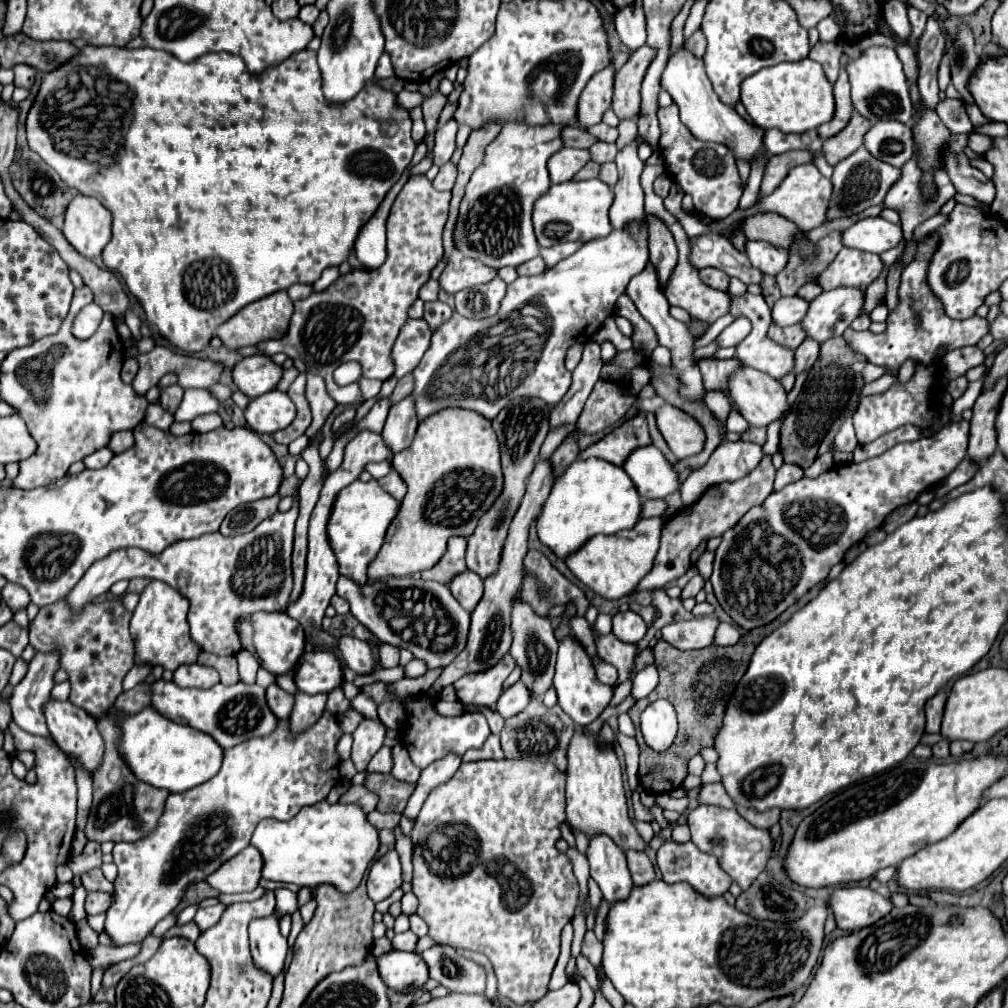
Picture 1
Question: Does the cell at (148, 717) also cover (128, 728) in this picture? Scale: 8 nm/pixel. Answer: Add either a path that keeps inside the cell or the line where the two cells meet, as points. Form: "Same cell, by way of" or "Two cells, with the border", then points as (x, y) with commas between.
Same cell, by way of (131, 725)

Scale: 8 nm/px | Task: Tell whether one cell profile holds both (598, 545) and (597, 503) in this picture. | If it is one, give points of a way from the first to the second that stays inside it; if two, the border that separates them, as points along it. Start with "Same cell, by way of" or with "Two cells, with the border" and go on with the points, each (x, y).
Two cells, with the border (565, 559), (575, 555), (575, 552), (594, 536), (599, 534), (615, 535), (622, 531), (631, 531), (631, 528), (634, 528), (642, 518)

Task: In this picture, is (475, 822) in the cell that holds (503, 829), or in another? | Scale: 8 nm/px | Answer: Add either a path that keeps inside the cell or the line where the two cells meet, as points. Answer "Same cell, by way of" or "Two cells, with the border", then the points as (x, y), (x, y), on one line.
Same cell, by way of (499, 835)

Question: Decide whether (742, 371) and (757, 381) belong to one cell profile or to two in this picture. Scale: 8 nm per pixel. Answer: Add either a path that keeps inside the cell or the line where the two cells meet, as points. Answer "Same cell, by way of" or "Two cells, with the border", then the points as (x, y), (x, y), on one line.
Same cell, by way of (750, 374)

